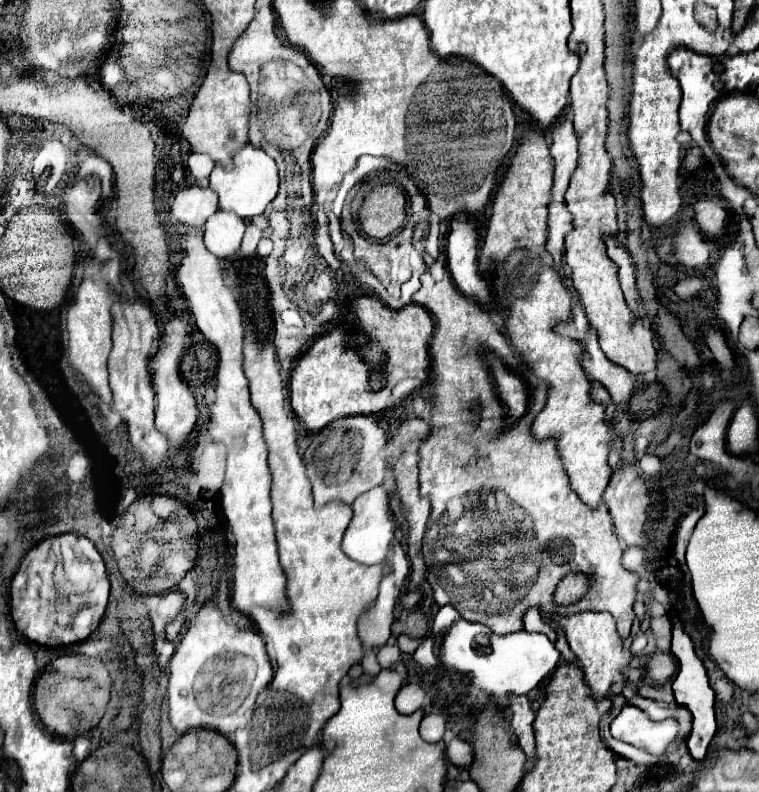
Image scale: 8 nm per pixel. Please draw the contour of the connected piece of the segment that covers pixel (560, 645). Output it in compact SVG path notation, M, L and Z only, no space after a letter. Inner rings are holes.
M558 628L557 630L557 641L555 642L555 647L558 651L561 651L561 655L563 655L563 659L565 661L575 661L575 657L571 655L571 651L569 651L569 645L567 645L567 641L565 641L565 634L562 628Z

